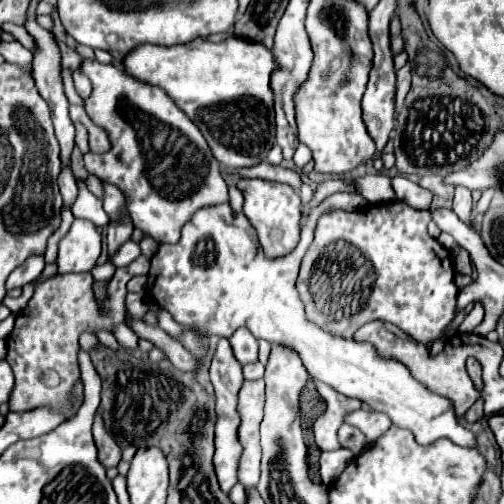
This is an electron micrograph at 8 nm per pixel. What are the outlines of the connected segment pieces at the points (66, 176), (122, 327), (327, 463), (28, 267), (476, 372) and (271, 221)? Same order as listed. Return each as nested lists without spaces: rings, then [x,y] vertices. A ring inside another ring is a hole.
[[[64,168],[58,176],[58,186],[60,186],[60,194],[64,200],[64,206],[72,206],[76,200],[76,182],[74,182],[74,174],[70,168]]]
[[[118,324],[114,336],[116,336],[116,340],[118,340],[118,344],[120,344],[122,348],[138,350],[138,336],[136,336],[126,324]]]
[[[340,448],[334,452],[322,452],[320,456],[320,476],[326,486],[334,484],[334,480],[344,472],[348,462],[352,462],[354,454],[348,448]]]
[[[42,254],[30,256],[24,264],[20,264],[18,268],[12,270],[12,274],[10,274],[8,280],[6,280],[6,288],[8,288],[8,290],[10,290],[10,288],[22,288],[22,286],[34,282],[34,280],[40,276],[42,268],[44,268],[44,256],[42,256]]]
[[[468,358],[466,368],[468,368],[468,374],[470,374],[474,386],[476,388],[482,388],[482,368],[480,368],[480,362],[474,360],[474,358]]]
[[[238,180],[238,190],[244,194],[244,214],[250,220],[250,224],[258,232],[260,246],[264,248],[268,258],[284,256],[290,254],[298,240],[300,240],[300,196],[288,186],[288,184],[278,184],[278,182],[268,182],[268,180]]]

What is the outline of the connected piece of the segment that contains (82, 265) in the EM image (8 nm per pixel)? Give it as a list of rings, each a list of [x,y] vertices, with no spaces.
[[[76,218],[70,232],[60,240],[58,272],[90,272],[100,256],[100,232],[90,220]]]

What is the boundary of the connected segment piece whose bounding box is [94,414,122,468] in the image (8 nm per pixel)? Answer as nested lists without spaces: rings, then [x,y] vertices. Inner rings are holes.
[[[100,414],[94,416],[94,442],[98,448],[98,460],[106,468],[116,466],[120,462],[120,458],[122,458],[120,446],[112,440],[112,436],[108,436],[108,432],[104,428],[104,420],[100,420]]]

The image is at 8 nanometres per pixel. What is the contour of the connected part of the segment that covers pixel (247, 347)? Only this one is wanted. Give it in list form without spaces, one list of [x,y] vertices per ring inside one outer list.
[[[240,328],[228,340],[240,364],[250,364],[258,360],[258,340],[252,336],[252,332],[248,332],[246,328]]]

